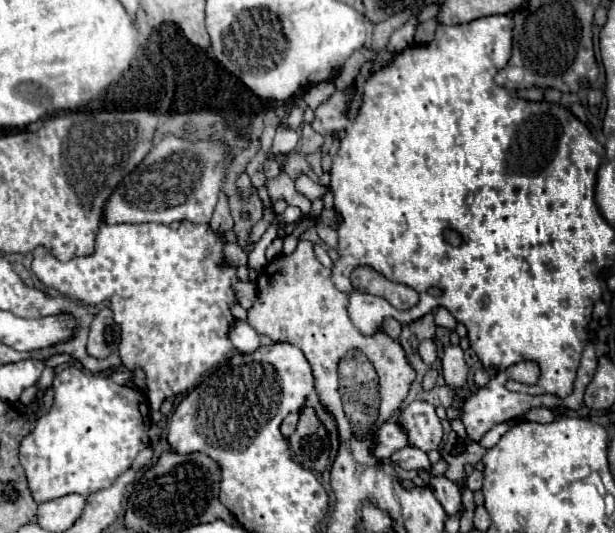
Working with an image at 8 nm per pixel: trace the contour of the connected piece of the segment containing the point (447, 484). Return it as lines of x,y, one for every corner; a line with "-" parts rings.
433,477
429,485
431,485
435,497
439,499
439,503
443,505
443,509
447,511
447,515
453,515
461,509
461,493
459,493
457,485
451,479

